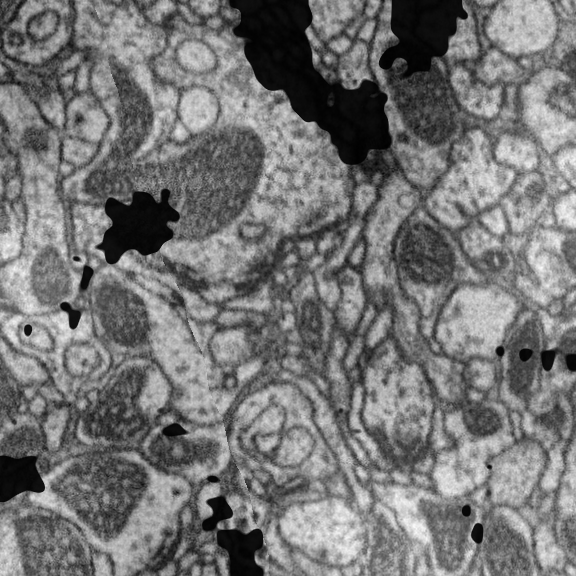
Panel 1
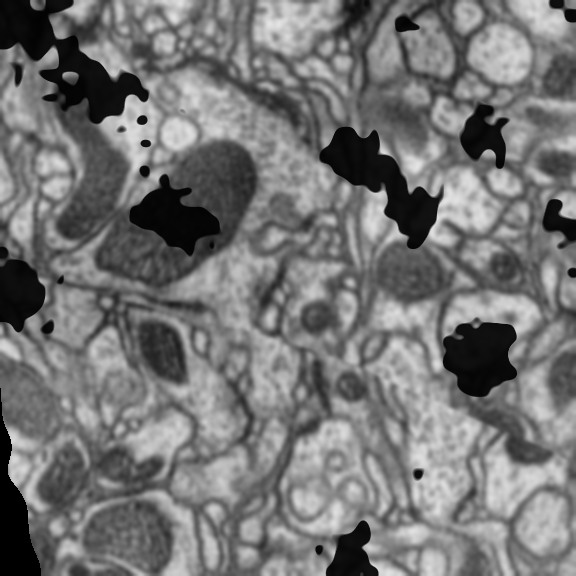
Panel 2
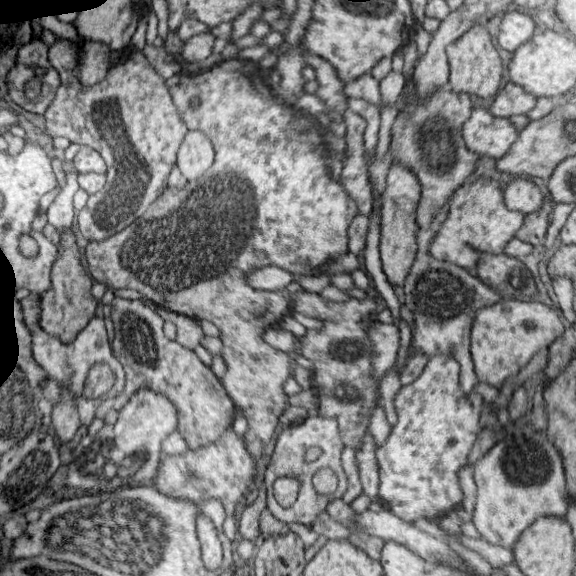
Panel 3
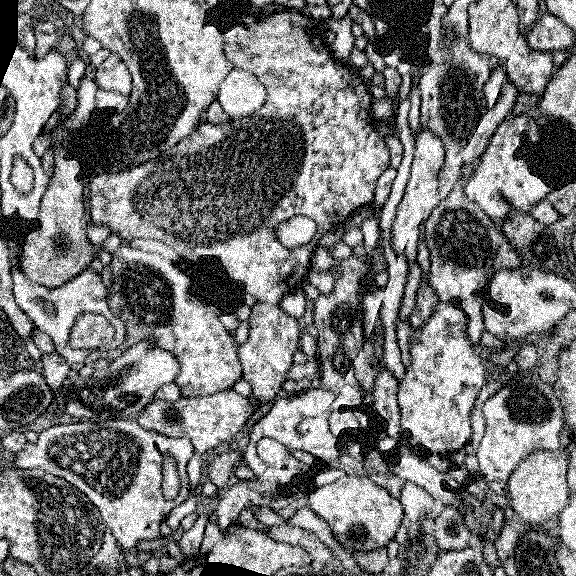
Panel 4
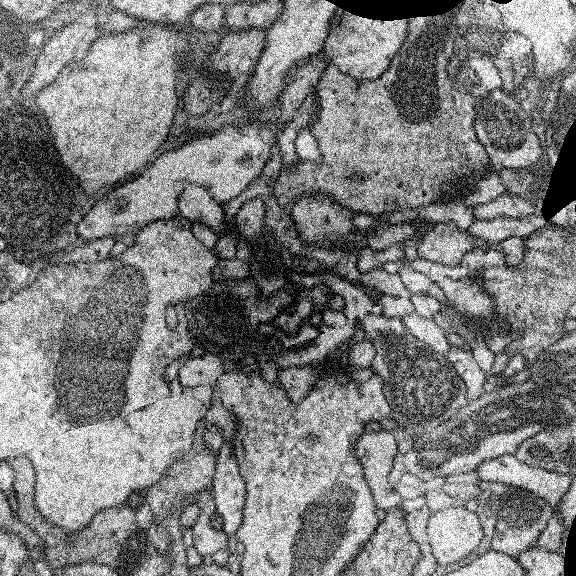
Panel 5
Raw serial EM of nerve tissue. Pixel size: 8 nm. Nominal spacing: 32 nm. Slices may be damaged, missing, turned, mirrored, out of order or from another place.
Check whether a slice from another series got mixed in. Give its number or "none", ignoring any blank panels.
5

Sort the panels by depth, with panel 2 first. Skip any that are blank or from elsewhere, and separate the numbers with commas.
2, 3, 4, 1

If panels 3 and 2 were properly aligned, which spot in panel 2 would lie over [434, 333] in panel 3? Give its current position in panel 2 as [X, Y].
[395, 310]

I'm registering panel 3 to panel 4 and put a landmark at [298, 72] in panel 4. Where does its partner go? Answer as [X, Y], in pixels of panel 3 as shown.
[241, 123]

